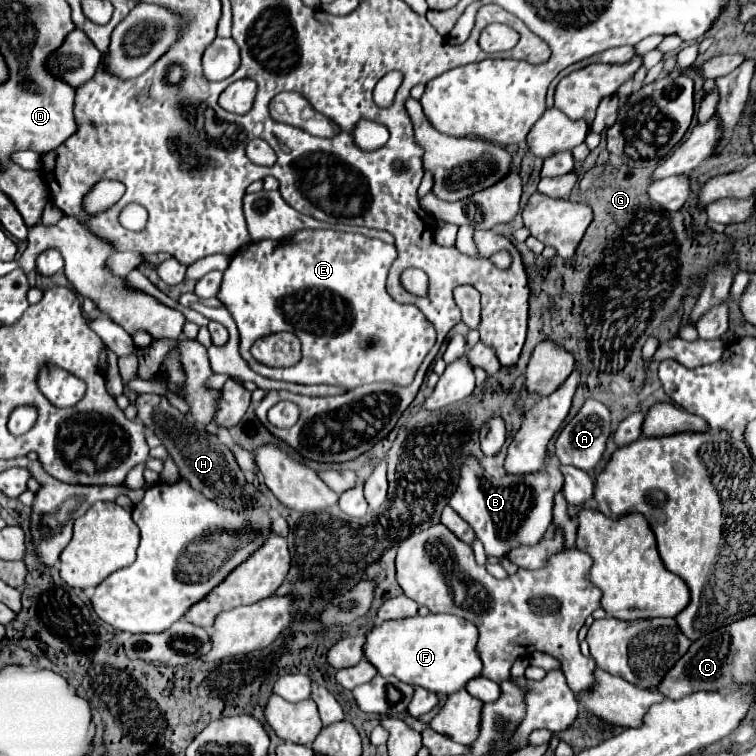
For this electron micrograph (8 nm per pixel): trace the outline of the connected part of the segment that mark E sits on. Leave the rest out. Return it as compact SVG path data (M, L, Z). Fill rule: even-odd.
M303 230L281 242L263 240L239 250L223 274L217 300L227 308L239 328L239 352L243 360L257 374L296 384L331 384L345 390L373 382L409 386L423 358L433 348L437 334L433 324L421 314L417 306L399 304L387 294L385 280L395 258L397 250L393 244L335 230ZM277 330L295 332L303 344L303 358L293 368L265 366L257 362L249 352L251 344L257 338Z

